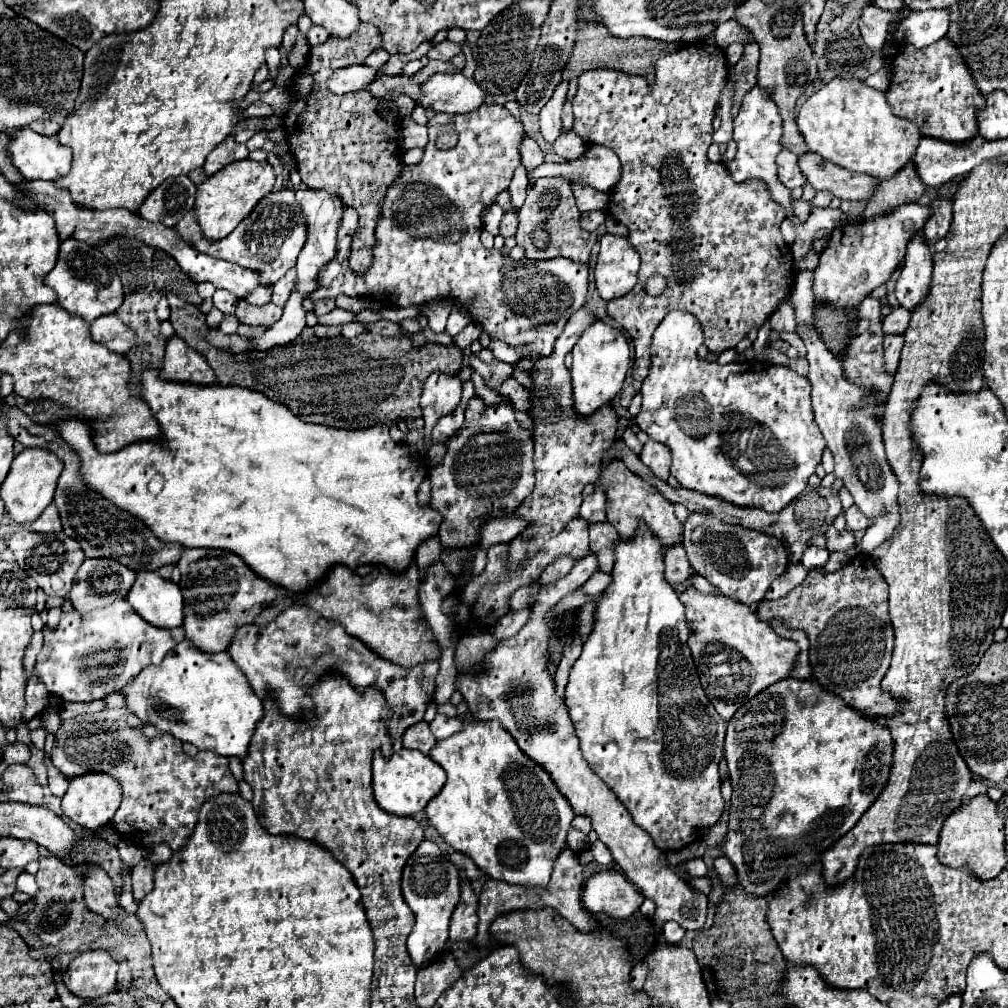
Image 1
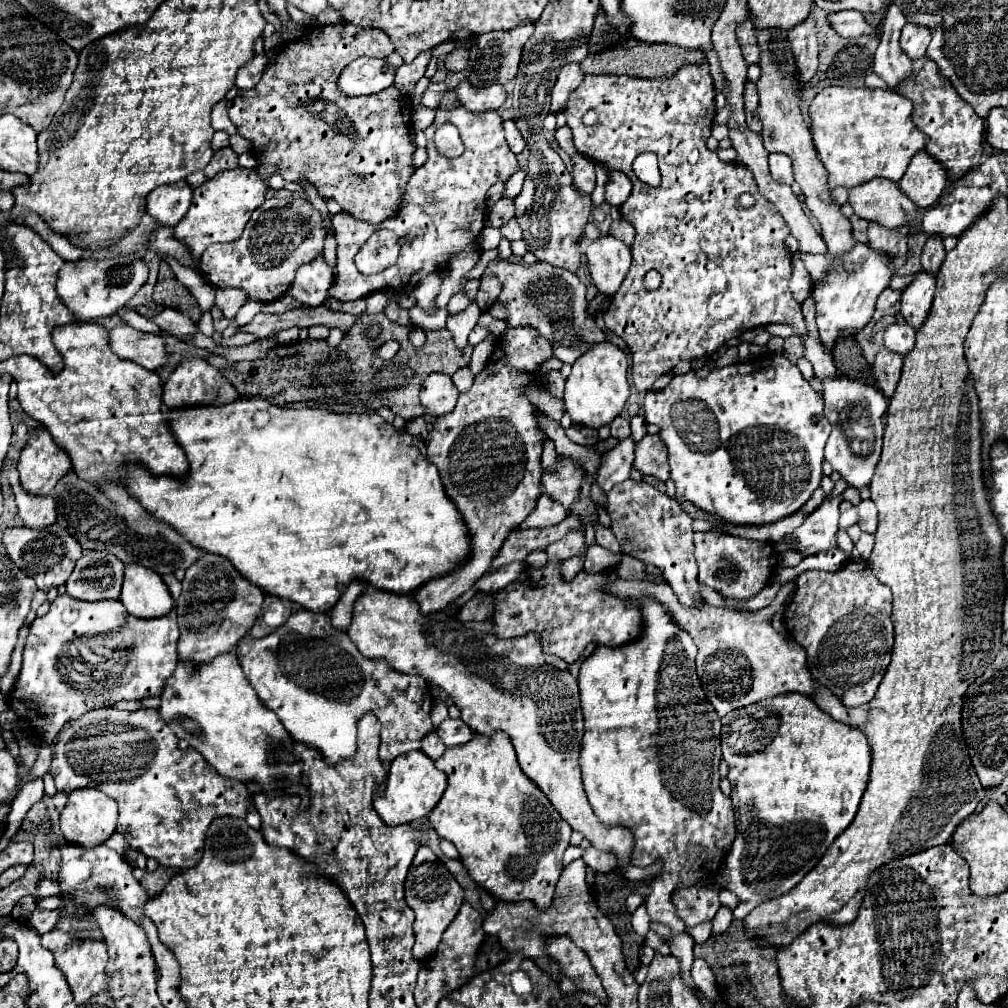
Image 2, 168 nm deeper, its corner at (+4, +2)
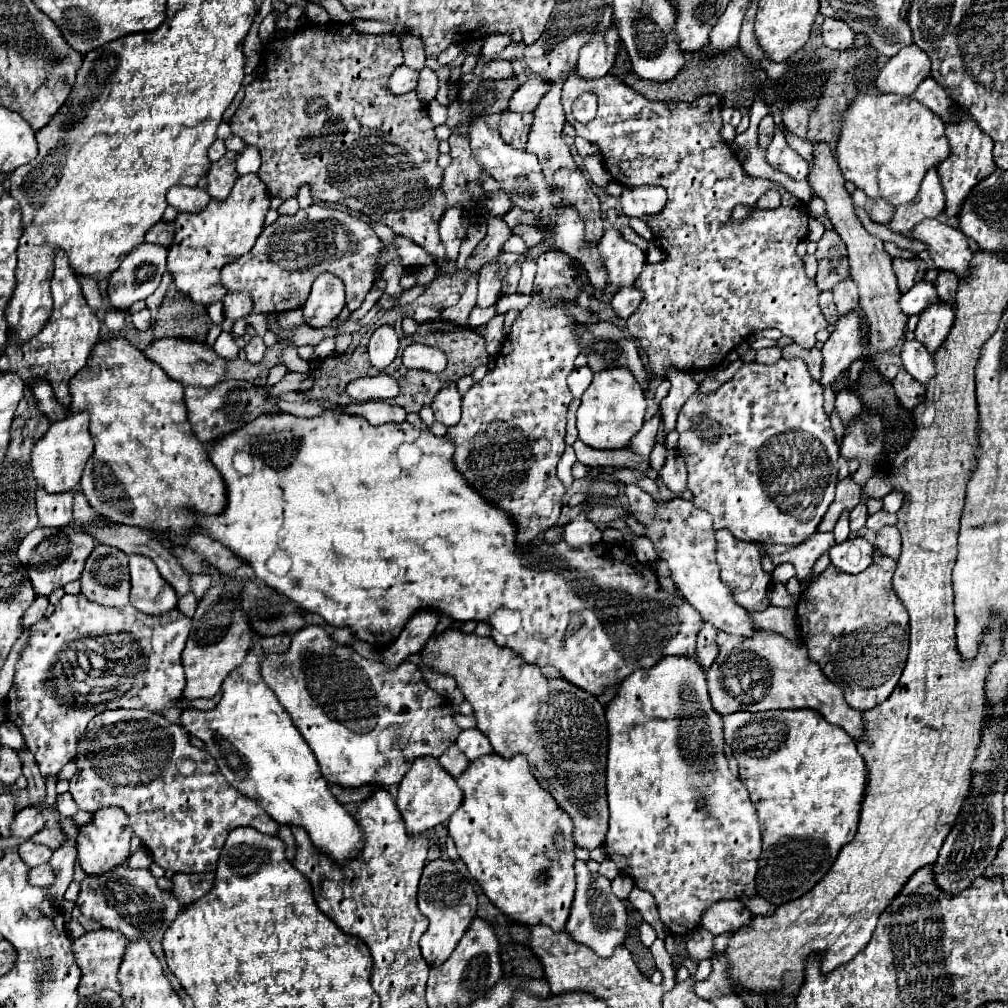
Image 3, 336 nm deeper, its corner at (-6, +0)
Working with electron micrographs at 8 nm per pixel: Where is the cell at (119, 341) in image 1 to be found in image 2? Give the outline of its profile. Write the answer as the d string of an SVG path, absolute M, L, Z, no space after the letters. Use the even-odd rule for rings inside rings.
M127 324L109 330L109 344L119 358L133 360L147 370L159 370L167 364L167 348L163 338L135 330Z

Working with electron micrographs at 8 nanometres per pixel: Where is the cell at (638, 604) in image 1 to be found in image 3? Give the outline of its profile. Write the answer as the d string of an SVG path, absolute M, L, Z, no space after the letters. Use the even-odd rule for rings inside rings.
M665 656L651 668L637 668L629 674L617 688L613 700L605 706L609 746L607 746L607 804L609 804L609 832L605 838L605 850L611 860L615 860L617 868L635 880L635 886L653 894L661 922L669 928L671 934L687 936L691 930L699 926L701 914L709 904L717 900L733 900L733 898L749 898L755 896L755 874L757 874L757 858L761 852L761 828L755 814L755 808L749 800L749 792L743 782L731 774L725 758L725 740L723 740L723 718L715 712L709 692L705 670L697 658L691 656Z

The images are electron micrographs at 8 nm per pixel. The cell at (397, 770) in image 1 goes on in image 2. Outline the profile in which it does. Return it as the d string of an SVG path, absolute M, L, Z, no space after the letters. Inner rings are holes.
M413 750L409 754L397 756L391 762L385 780L385 792L375 796L375 810L387 826L411 824L413 820L425 818L437 806L445 788L447 788L447 776L435 768L435 762L431 758L427 758L423 752Z

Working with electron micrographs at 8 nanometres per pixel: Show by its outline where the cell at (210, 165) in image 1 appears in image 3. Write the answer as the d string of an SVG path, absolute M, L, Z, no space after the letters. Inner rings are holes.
M227 152L221 160L213 162L207 180L209 180L209 194L215 200L225 200L225 196L231 192L231 184L239 178L235 170L235 160L237 152Z

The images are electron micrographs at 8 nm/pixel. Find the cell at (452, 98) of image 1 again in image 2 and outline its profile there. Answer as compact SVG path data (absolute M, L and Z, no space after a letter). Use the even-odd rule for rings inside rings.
M467 80L459 84L455 94L461 100L461 106L469 112L487 112L487 110L497 110L505 104L507 100L507 90L501 84L493 84L487 88L473 88Z

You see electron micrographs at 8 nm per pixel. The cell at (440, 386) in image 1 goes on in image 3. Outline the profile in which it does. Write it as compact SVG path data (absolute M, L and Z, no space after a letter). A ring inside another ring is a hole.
M451 382L443 390L439 390L431 408L435 412L435 418L441 424L445 424L445 426L457 424L459 416L461 416L461 394L457 392L457 384Z

